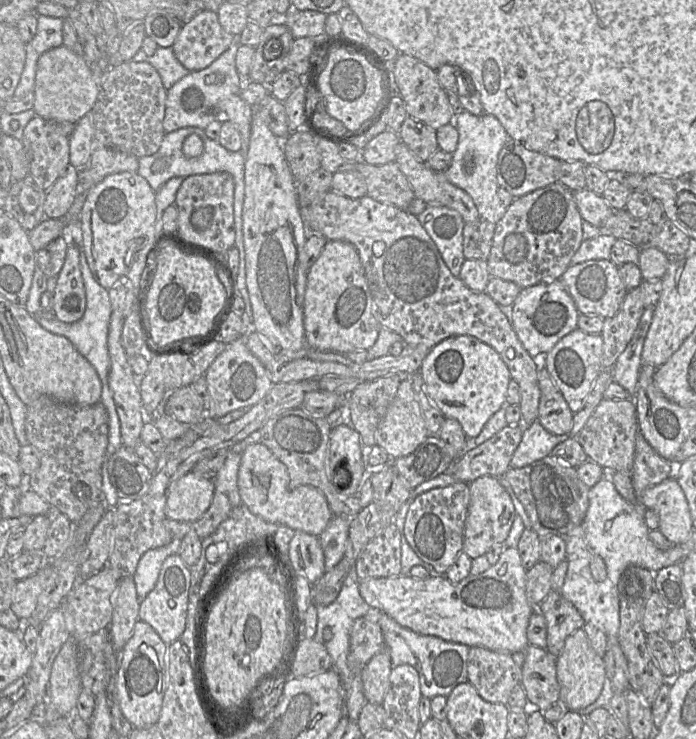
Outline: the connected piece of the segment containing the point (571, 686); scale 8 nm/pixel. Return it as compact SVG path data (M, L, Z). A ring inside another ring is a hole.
M583 628L566 639L562 652L556 658L556 675L559 684L559 702L566 710L578 712L599 697L606 680L605 664L593 649Z

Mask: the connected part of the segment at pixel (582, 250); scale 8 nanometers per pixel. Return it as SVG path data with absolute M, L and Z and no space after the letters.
M583 219L583 238L580 247L571 259L571 265L577 265L588 260L610 259L611 248L616 242L616 237L604 233L601 228Z

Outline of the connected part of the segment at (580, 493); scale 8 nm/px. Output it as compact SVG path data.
M551 454L522 468L509 468L504 477L523 505L532 530L542 539L565 536L580 526L589 507L589 487L579 478L577 468L559 462Z

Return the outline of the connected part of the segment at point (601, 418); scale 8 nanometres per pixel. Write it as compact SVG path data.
M603 399L588 418L582 430L575 436L591 460L609 473L620 471L631 474L635 439L639 431L636 403L633 399Z

